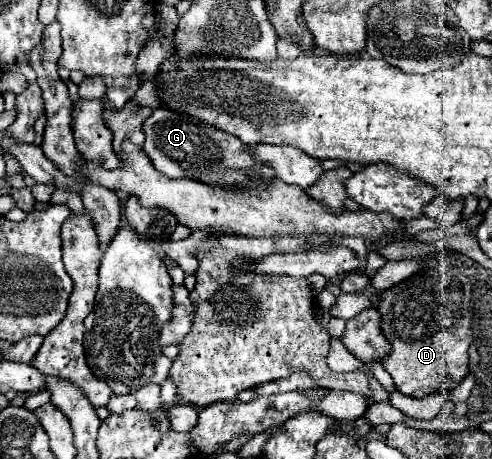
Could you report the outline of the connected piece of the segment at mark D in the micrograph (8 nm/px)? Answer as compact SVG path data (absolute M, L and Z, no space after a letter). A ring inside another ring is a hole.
M424 270L400 284L376 294L382 316L382 334L392 350L382 358L396 390L404 396L424 398L434 392L454 390L468 370L468 346L472 334L472 284L460 270Z

